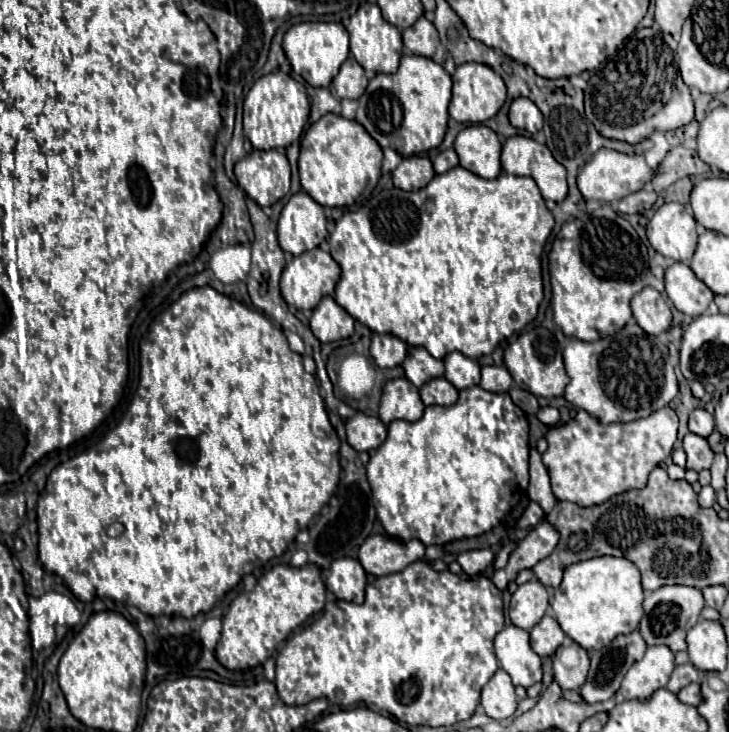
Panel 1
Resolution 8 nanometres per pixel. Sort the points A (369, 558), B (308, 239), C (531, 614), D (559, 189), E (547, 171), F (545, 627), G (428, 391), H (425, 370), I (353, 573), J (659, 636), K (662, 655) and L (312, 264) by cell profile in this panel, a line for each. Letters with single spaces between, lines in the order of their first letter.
A
B
C
D E
F
G
H
I
J
K
L

